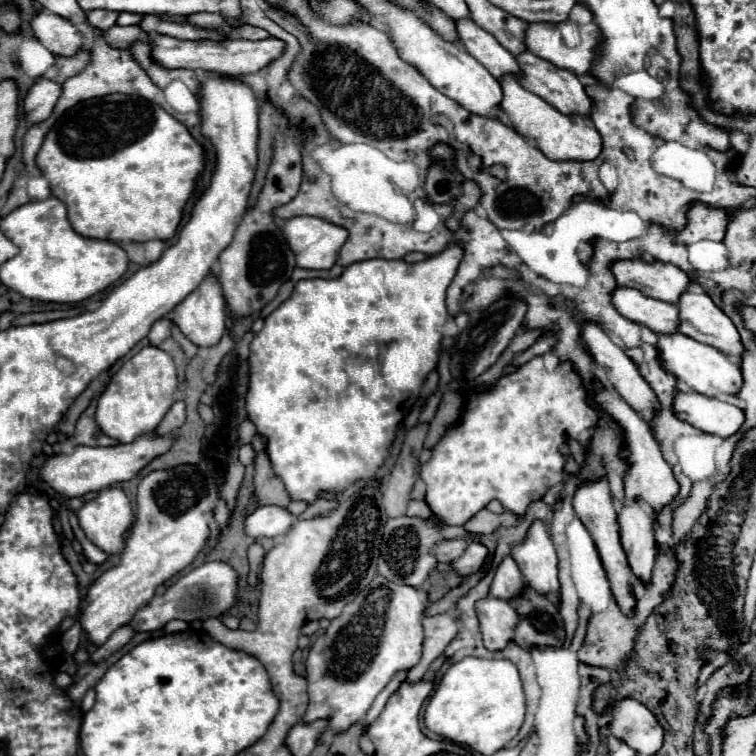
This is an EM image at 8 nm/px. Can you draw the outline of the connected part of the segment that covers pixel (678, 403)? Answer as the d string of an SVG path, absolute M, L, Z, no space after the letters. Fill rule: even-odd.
M678 392L674 398L674 412L680 420L692 424L694 428L720 438L738 434L744 424L742 408L718 398L706 398L702 394Z

